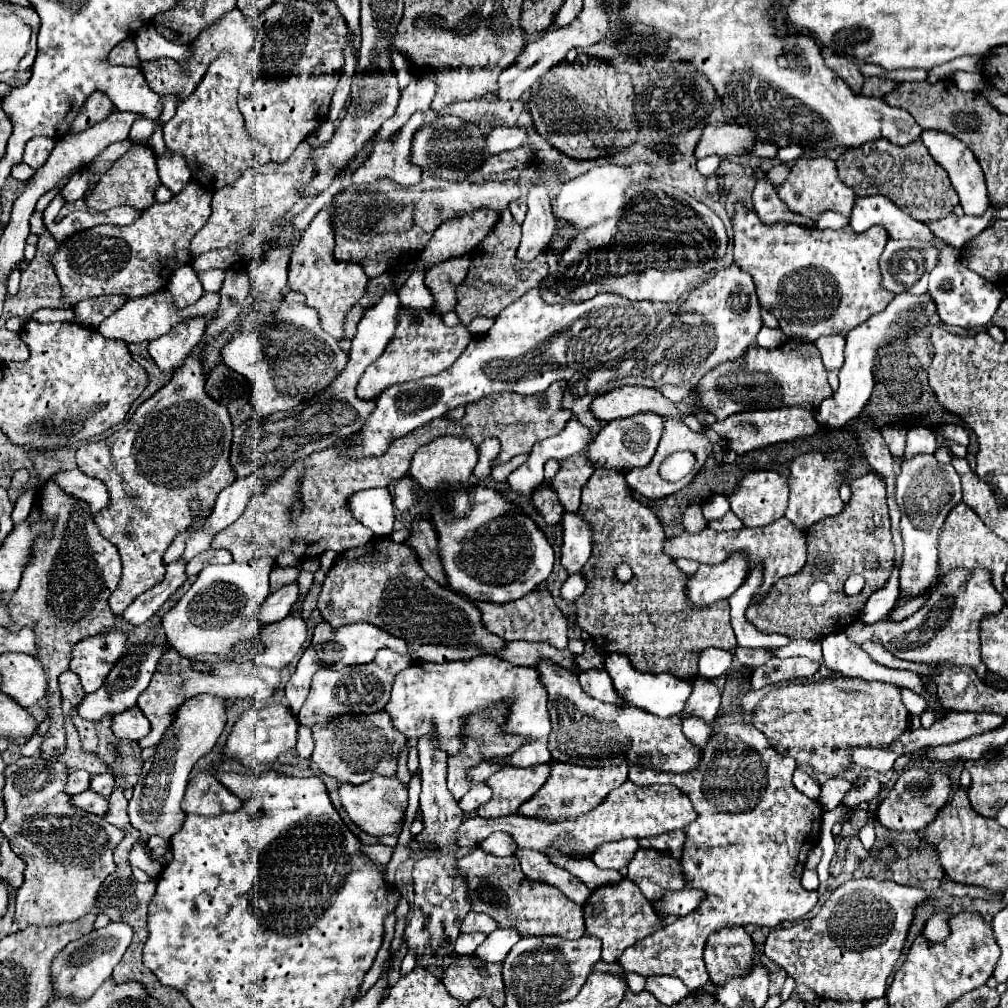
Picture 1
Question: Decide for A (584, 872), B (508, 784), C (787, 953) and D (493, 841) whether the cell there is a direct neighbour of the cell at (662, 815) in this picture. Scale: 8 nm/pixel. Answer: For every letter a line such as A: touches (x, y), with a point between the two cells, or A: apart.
A: touches (565, 856)
B: touches (494, 818)
C: apart
D: touches (505, 833)

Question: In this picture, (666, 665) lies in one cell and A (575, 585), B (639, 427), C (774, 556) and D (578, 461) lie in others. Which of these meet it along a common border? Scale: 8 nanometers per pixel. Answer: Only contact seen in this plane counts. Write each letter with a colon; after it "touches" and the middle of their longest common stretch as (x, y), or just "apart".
A: touches (585, 588)
B: touches (611, 468)
C: touches (665, 552)
D: touches (583, 486)

